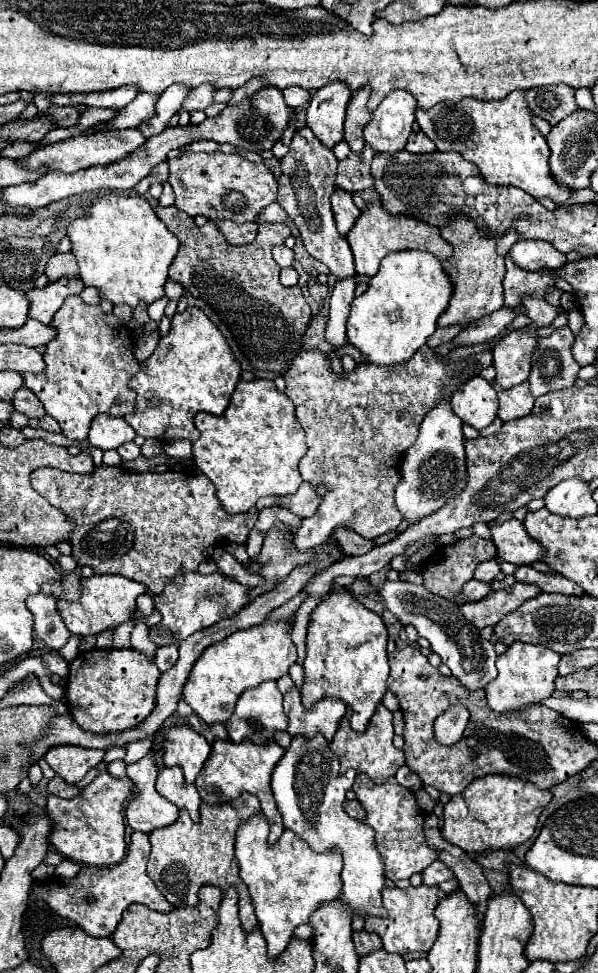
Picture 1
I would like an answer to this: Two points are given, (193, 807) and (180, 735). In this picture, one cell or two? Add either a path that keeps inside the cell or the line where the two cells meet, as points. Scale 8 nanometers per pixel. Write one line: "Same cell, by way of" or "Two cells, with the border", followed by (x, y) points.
Two cells, with the border (165, 766), (178, 766), (178, 768), (181, 768), (182, 772), (184, 773), (185, 785), (195, 784)

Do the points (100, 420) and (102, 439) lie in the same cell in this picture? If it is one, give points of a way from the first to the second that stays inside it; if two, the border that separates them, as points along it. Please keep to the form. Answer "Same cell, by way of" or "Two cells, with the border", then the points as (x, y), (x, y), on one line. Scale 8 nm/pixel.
Same cell, by way of (107, 431)

